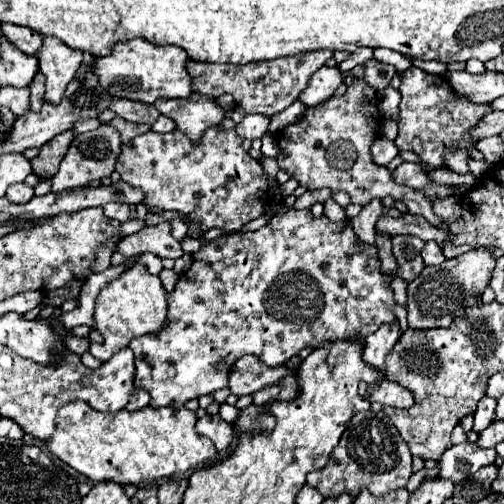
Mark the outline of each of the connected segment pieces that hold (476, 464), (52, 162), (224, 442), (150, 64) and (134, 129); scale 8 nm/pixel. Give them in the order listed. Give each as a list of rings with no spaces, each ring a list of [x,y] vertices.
[[[461,443],[449,447],[439,459],[439,479],[461,483],[477,469],[495,461],[495,449],[481,449],[477,443]]]
[[[65,131],[65,133],[59,133],[57,137],[53,137],[53,141],[45,143],[41,147],[39,155],[35,159],[31,159],[33,173],[39,179],[51,179],[57,173],[59,163],[65,157],[65,153],[67,153],[69,145],[73,143],[73,139],[75,139],[75,133],[73,131]]]
[[[219,415],[201,417],[197,423],[197,433],[203,437],[209,437],[219,451],[229,449],[233,439],[233,427],[227,421],[223,421]]]
[[[133,39],[117,43],[107,57],[99,57],[93,67],[99,77],[99,85],[115,97],[153,103],[159,97],[189,97],[193,93],[193,77],[185,69],[189,55],[175,45],[149,45],[149,41]]]
[[[121,117],[111,119],[109,125],[113,125],[113,127],[119,131],[123,145],[127,145],[127,143],[133,141],[137,135],[141,135],[141,133],[145,133],[145,131],[151,129],[151,125],[133,125],[131,121],[125,121],[125,119],[121,119]]]

